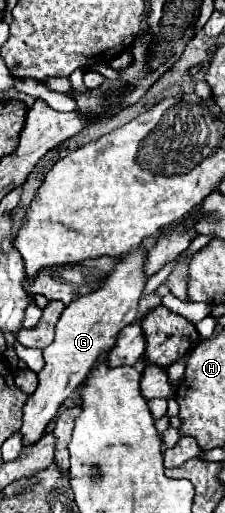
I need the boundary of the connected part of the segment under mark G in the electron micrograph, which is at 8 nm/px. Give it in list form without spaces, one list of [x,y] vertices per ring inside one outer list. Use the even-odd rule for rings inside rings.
[[[134,250],[122,256],[122,260],[110,272],[100,290],[80,296],[62,312],[56,324],[54,342],[44,348],[46,366],[38,372],[38,388],[26,400],[24,406],[24,418],[20,428],[24,434],[24,444],[34,444],[42,436],[46,424],[56,416],[58,408],[72,394],[72,390],[80,382],[84,382],[84,378],[100,360],[100,356],[104,356],[114,346],[118,332],[136,320],[138,300],[142,296],[142,288],[146,282],[146,276],[142,274],[144,260],[146,252],[142,250]]]

